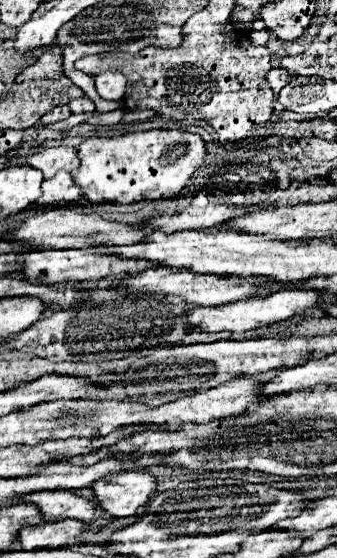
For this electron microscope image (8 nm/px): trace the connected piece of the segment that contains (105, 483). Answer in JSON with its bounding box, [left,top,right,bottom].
[94,470,156,516]

